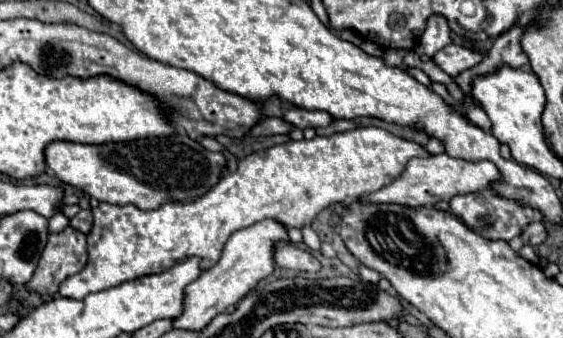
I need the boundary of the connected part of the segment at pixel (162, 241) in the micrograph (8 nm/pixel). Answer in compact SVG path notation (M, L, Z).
M362 127L346 133L334 133L330 137L314 137L310 141L308 139L288 141L272 149L252 153L238 161L238 169L234 173L222 177L204 197L192 203L170 201L152 211L142 211L136 205L120 207L120 205L100 203L92 211L94 227L92 233L87 235L88 263L80 273L70 275L62 281L60 295L70 299L84 299L90 293L116 287L124 281L132 281L136 277L150 273L160 273L180 261L186 261L188 257L200 257L202 269L210 269L220 259L222 247L234 231L250 227L252 223L258 223L262 219L282 221L288 229L304 227L312 223L312 219L328 205L342 203L346 197L348 201L354 201L362 197L362 193L372 193L374 189L388 185L390 181L394 181L394 177L398 177L398 173L402 173L406 161L410 161L412 157L428 157L428 153L420 145L414 145L412 141L404 141L384 129Z

